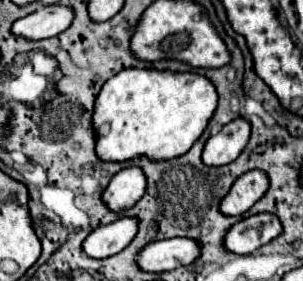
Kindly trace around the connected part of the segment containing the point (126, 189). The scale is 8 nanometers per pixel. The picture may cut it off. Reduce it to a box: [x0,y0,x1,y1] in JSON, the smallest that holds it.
[102,167,146,211]

